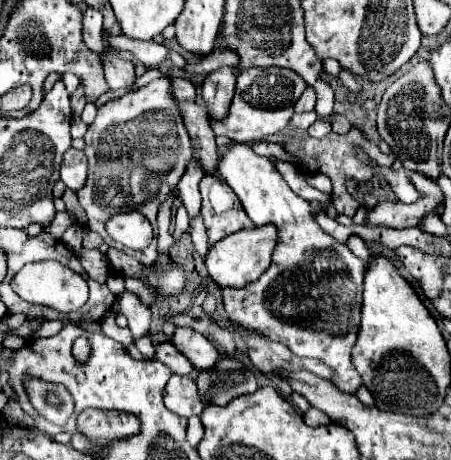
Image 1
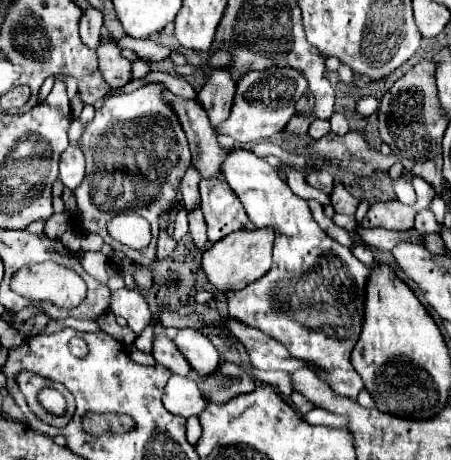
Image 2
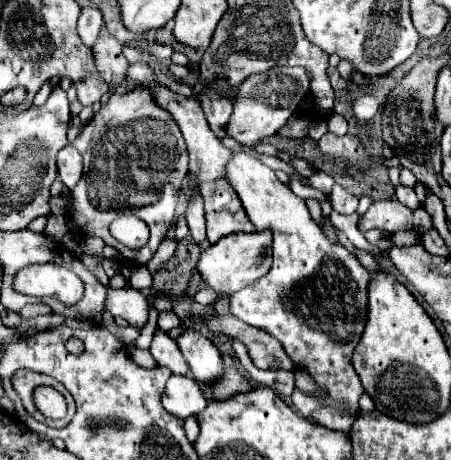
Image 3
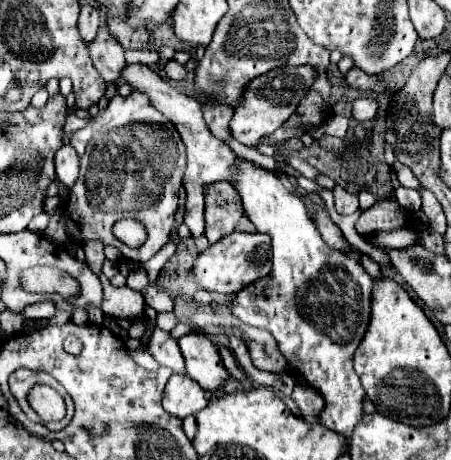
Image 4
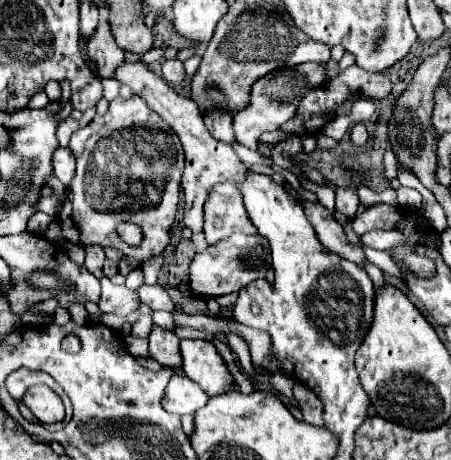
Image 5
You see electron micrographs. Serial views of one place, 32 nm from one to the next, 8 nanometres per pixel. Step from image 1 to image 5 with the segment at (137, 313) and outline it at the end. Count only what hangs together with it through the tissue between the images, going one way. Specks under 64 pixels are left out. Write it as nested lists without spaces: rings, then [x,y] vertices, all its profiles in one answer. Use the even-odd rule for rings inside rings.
[[[102,278],[102,298],[98,302],[102,312],[112,314],[130,314],[140,308],[138,292],[128,290],[126,286],[116,286],[108,278]]]

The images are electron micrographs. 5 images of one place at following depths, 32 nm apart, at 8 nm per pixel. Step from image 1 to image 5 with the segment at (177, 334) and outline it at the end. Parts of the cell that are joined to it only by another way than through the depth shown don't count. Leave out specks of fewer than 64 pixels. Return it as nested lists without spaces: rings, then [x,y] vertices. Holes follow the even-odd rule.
[[[180,340],[184,372],[190,380],[200,384],[208,396],[224,394],[234,384],[230,370],[226,368],[216,346],[208,340]]]

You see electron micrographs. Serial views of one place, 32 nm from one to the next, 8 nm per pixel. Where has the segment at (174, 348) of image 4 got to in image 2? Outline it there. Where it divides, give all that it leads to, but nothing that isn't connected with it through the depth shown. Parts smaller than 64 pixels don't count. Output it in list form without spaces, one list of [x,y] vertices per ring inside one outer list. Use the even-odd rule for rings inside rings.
[[[165,334],[155,336],[152,355],[157,363],[162,364],[174,374],[186,376],[191,370],[189,363],[178,350],[174,341]]]

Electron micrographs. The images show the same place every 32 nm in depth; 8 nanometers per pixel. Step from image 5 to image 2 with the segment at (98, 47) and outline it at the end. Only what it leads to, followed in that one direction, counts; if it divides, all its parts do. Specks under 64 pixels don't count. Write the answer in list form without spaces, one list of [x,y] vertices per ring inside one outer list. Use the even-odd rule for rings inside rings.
[[[104,36],[98,48],[100,58],[100,72],[112,90],[124,88],[132,80],[132,62],[122,58],[120,48],[112,38]]]

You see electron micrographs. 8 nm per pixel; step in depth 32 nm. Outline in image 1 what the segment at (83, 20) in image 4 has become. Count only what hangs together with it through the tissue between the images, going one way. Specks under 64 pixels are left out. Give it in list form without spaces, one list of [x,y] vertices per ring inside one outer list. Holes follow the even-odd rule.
[[[86,10],[84,12],[84,42],[90,50],[102,52],[104,40],[102,40],[102,14],[98,10]]]

